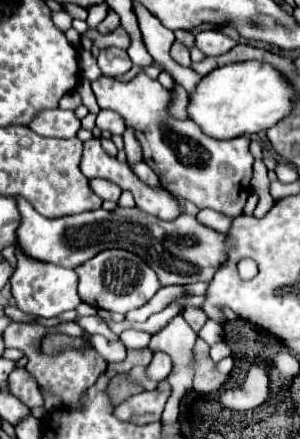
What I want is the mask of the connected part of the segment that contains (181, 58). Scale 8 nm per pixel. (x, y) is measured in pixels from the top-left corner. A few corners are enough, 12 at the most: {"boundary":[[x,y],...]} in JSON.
{"boundary":[[179,41],[171,47],[171,57],[179,65],[191,65],[189,51]]}

